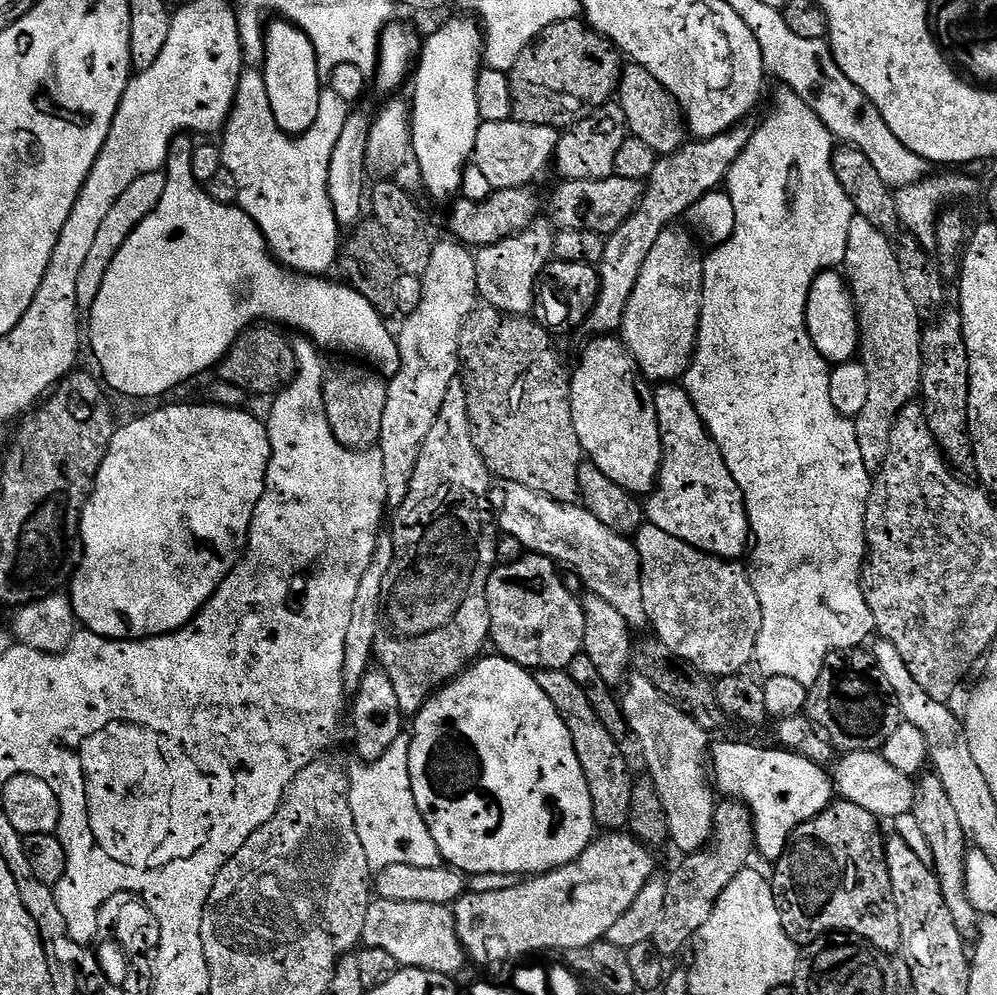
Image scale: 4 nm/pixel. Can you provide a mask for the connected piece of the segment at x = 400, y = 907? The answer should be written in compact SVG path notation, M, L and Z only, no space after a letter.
M379 898L373 899L372 905L366 910L366 926L364 927L362 944L365 948L386 950L386 954L391 954L403 967L421 968L443 976L455 977L456 971L466 964L466 953L460 945L460 939L456 933L456 918L453 909L446 904L390 902Z

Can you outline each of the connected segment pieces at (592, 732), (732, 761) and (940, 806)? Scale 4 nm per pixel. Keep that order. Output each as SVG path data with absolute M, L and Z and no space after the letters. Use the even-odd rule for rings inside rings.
M558 674L554 682L547 683L546 691L550 702L558 710L570 738L574 742L576 763L582 766L585 787L590 790L592 799L592 819L600 830L624 830L629 827L631 790L634 776L628 773L628 764L620 753L621 745L612 737L610 730L602 726L594 706L587 701L587 693L576 686L570 686L572 680L568 674Z
M716 744L710 748L710 776L714 788L721 797L739 800L752 811L752 825L756 831L756 847L759 855L774 862L788 844L790 834L802 822L822 814L834 799L834 780L823 767L779 746L759 748L756 744Z
M935 774L921 775L915 785L916 802L912 806L911 815L918 822L918 830L922 830L922 838L926 838L928 855L934 865L936 877L940 879L942 894L946 898L946 906L950 906L950 914L954 914L954 926L958 926L960 935L965 941L975 941L978 936L978 925L981 913L970 902L966 890L966 874L964 861L970 851L969 837L962 830L962 822L958 822L958 814L954 806L950 806L950 798L946 794L946 786ZM924 776L924 777L923 777Z

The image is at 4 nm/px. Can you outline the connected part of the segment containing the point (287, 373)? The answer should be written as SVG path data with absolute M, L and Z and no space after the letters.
M253 326L247 328L234 342L234 346L218 365L219 379L226 384L238 386L246 394L256 396L279 394L296 377L296 355L292 340L284 337L283 331L272 326Z

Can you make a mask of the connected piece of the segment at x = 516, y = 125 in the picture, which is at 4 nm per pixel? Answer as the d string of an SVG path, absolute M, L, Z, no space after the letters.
M513 118L506 122L483 122L476 135L476 145L472 151L474 163L478 170L490 181L493 190L498 188L527 188L533 182L535 176L540 176L544 172L544 167L553 163L556 155L556 147L560 141L561 133L550 126L538 126L528 124L523 118Z

